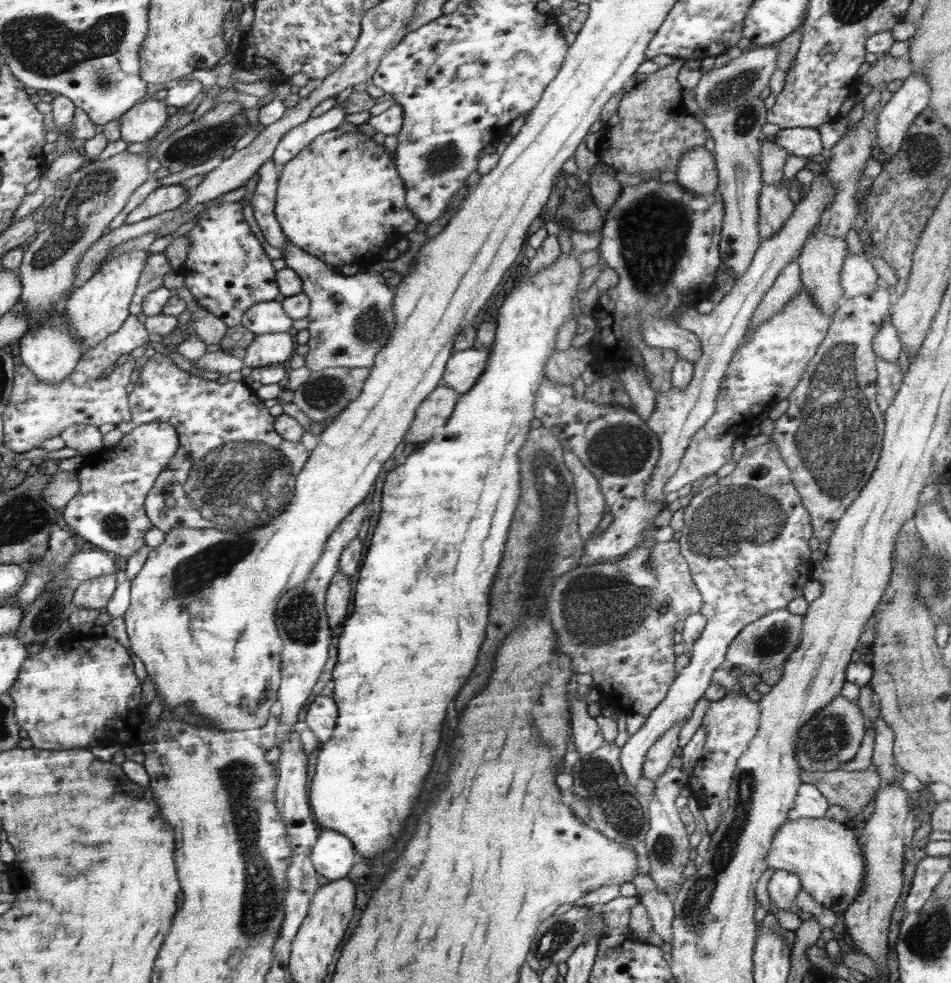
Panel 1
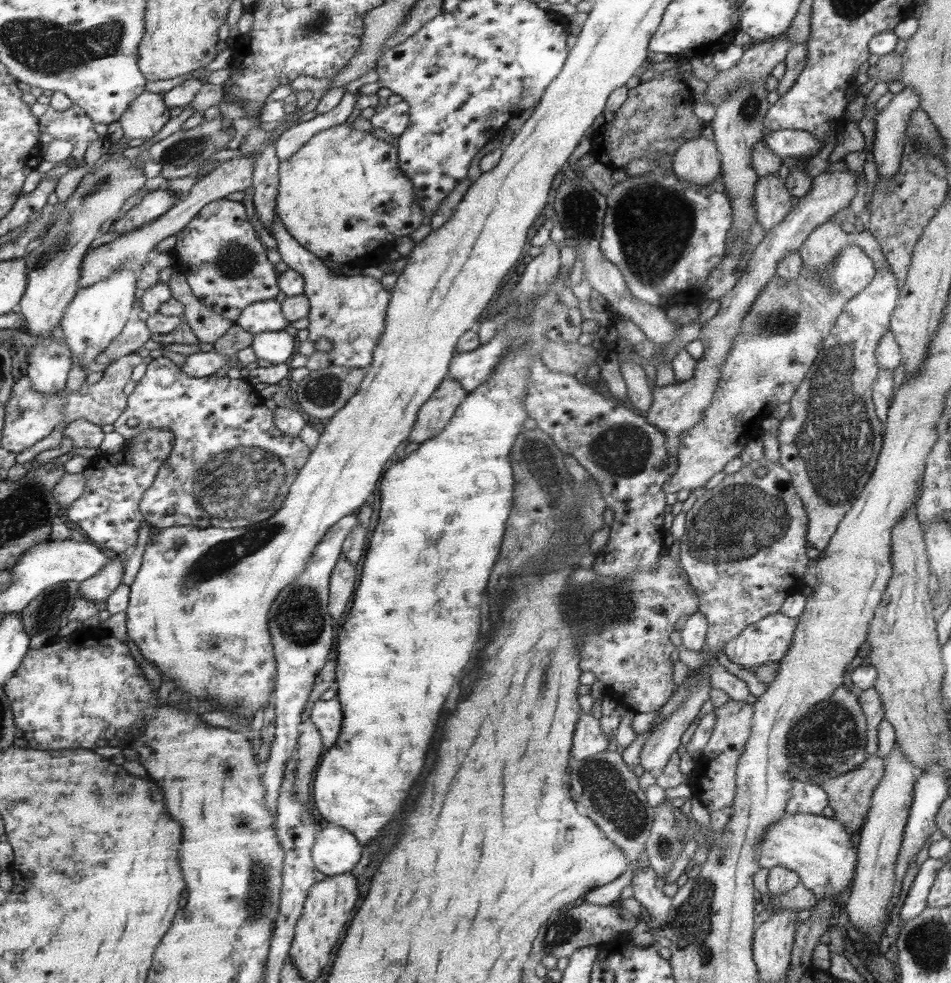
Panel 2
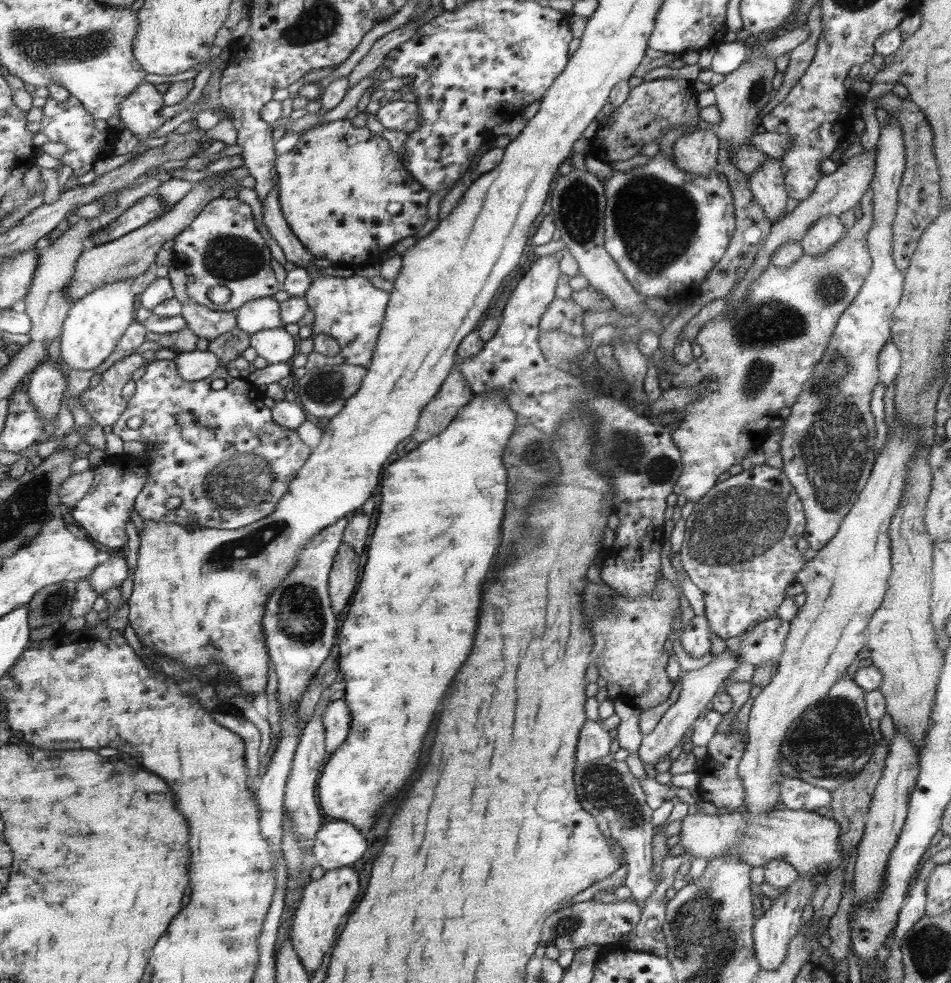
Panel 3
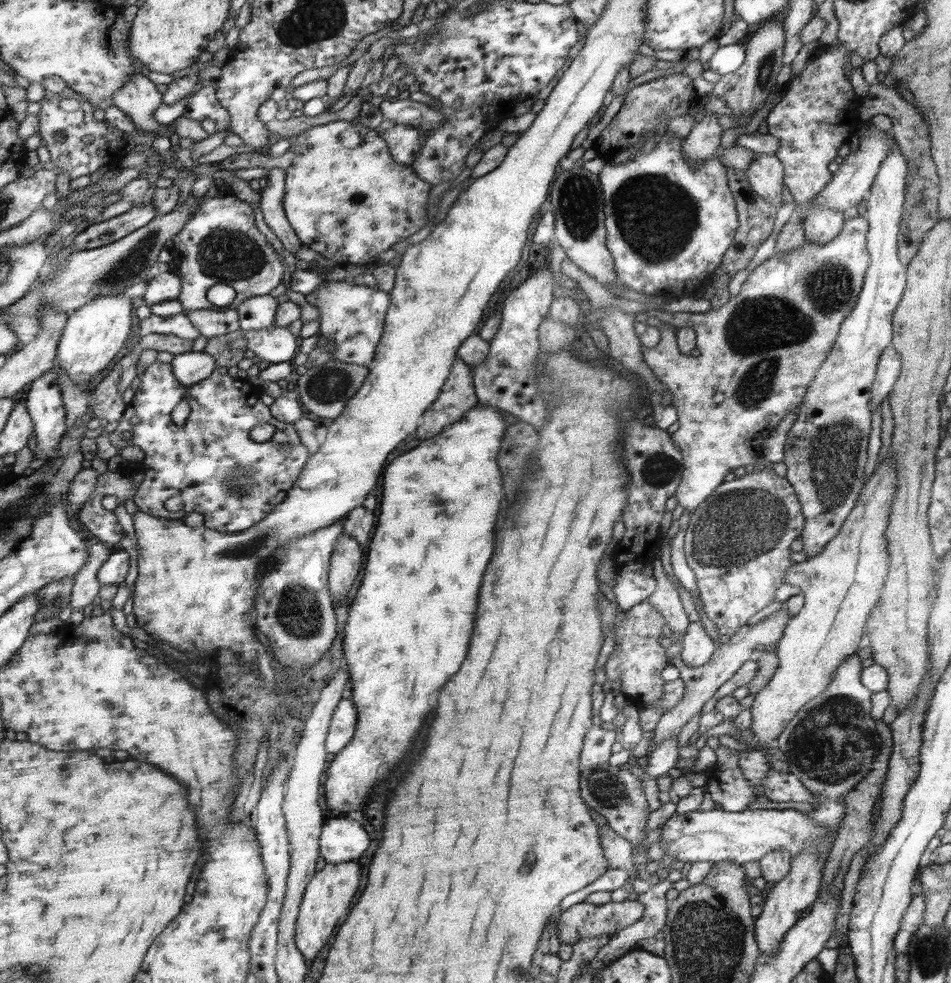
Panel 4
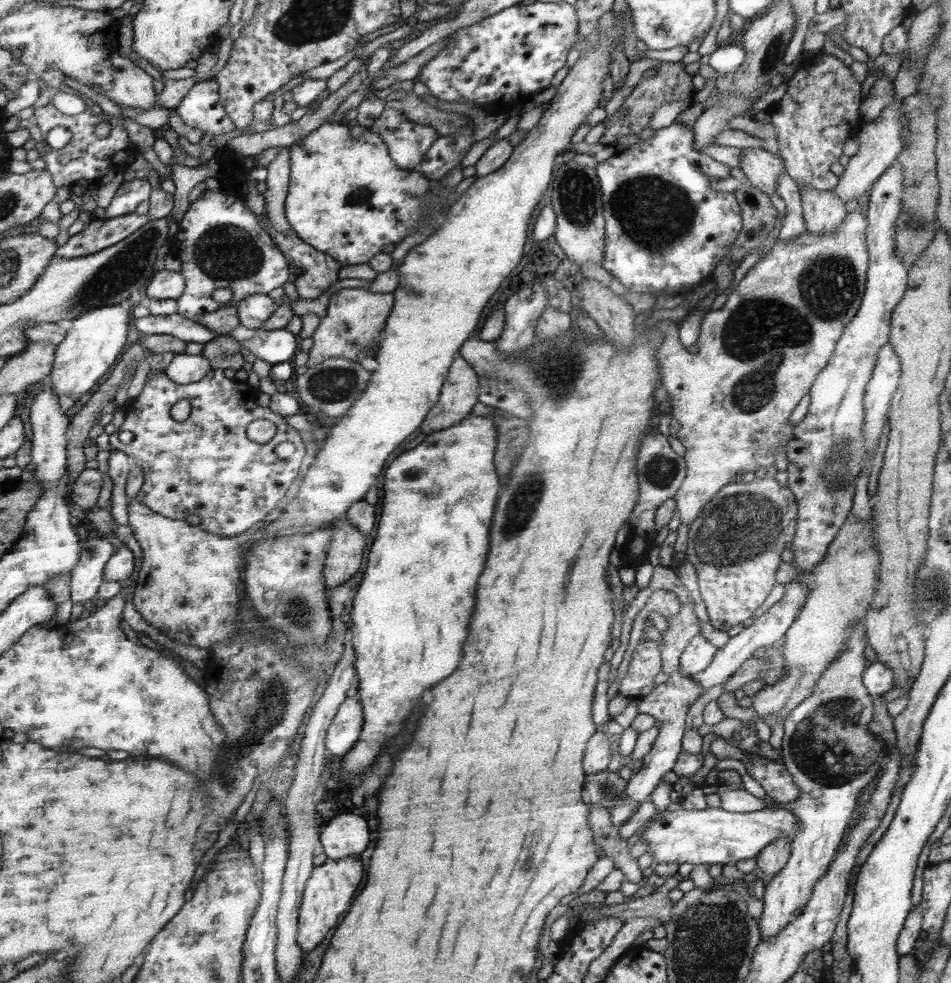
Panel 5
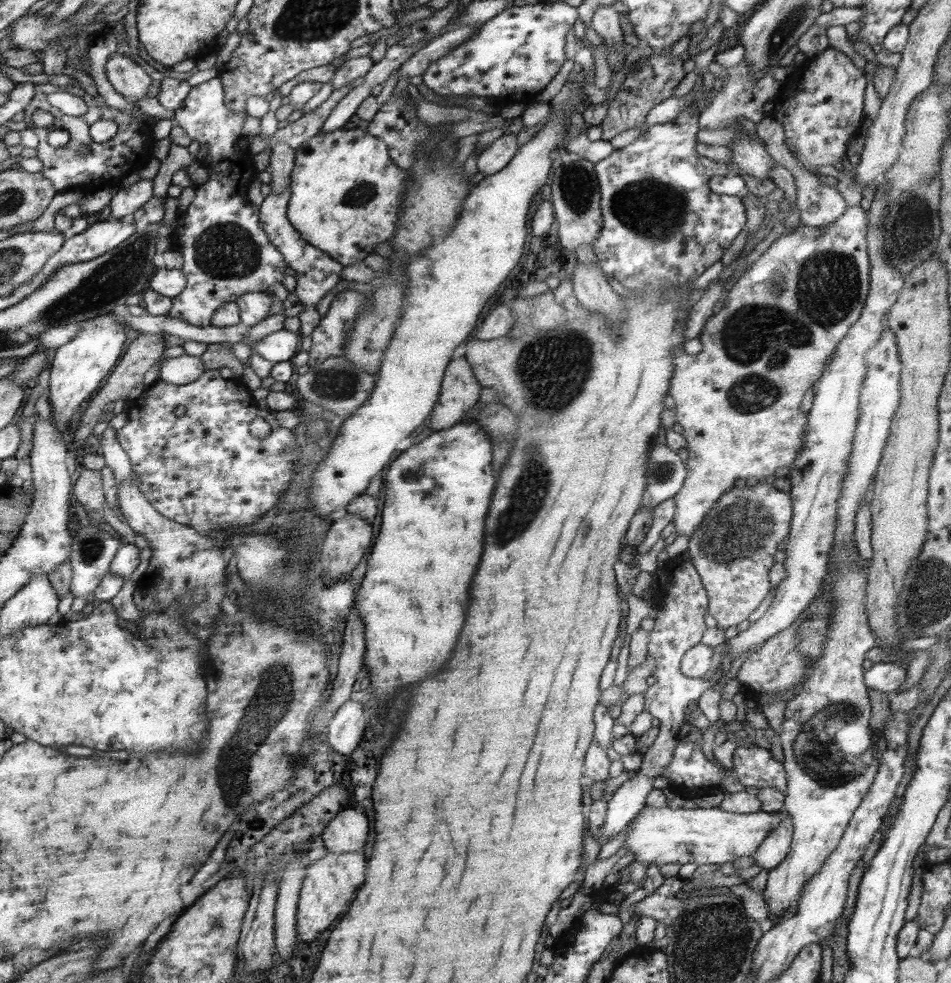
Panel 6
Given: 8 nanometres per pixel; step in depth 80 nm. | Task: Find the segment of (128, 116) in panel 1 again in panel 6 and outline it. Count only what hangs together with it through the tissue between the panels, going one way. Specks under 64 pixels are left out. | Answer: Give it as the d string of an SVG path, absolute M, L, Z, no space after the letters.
M118 51L108 57L105 73L117 93L130 102L144 98L152 84L152 78L141 65Z

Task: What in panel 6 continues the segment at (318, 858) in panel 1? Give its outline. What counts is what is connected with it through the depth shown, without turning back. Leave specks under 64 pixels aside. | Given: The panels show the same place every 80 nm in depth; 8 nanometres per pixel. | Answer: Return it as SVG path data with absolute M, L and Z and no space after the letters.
M350 803L328 824L321 833L321 837L327 852L336 855L344 855L344 852L354 852L364 844L370 832L370 822L364 816L364 812Z

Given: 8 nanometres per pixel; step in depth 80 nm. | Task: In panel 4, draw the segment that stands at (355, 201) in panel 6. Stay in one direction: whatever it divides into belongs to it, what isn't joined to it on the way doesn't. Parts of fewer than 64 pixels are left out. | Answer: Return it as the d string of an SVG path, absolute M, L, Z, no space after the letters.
M349 119L333 121L329 124L319 125L301 132L294 136L290 150L285 152L282 156L273 157L268 154L258 154L251 151L250 153L232 155L219 162L219 168L222 175L240 170L241 168L254 168L255 166L265 168L276 167L286 173L284 209L285 215L288 217L289 223L292 225L294 232L298 235L298 238L303 245L309 246L324 258L332 260L340 266L348 264L368 266L375 264L377 260L376 256L378 256L380 252L388 250L391 246L394 246L396 242L402 242L409 236L412 236L415 232L422 230L429 221L427 206L430 189L432 187L431 184L422 180L422 177L418 176L417 172L414 172L414 169L411 166L399 163L389 151L388 142L379 133L370 128L366 128L361 124L354 126Z

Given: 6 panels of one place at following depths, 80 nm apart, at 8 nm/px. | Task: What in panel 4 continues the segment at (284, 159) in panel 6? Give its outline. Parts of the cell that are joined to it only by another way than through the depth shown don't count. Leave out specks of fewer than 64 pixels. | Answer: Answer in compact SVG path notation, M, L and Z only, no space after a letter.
M276 167L268 168L267 176L262 179L264 189L260 190L259 207L266 224L280 239L284 250L294 255L303 244L285 215L285 180L286 173L283 170Z

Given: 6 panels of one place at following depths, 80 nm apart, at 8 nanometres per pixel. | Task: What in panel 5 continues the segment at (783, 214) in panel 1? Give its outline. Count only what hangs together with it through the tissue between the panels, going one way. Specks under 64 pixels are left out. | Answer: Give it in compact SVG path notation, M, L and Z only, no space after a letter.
M744 148L739 166L751 185L770 196L776 190L778 177L785 172L783 160L760 148Z

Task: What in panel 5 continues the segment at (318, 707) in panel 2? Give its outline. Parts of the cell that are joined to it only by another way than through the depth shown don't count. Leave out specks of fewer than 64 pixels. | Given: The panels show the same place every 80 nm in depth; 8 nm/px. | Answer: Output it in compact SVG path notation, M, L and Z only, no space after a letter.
M346 697L328 727L325 747L329 754L343 757L353 748L362 730L363 710L354 697Z

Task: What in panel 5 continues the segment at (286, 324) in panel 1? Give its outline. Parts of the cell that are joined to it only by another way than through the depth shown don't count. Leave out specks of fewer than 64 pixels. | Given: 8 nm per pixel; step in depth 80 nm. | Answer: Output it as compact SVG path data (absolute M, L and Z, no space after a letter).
M266 294L247 296L237 306L241 328L262 329L266 321L274 315L276 302Z

